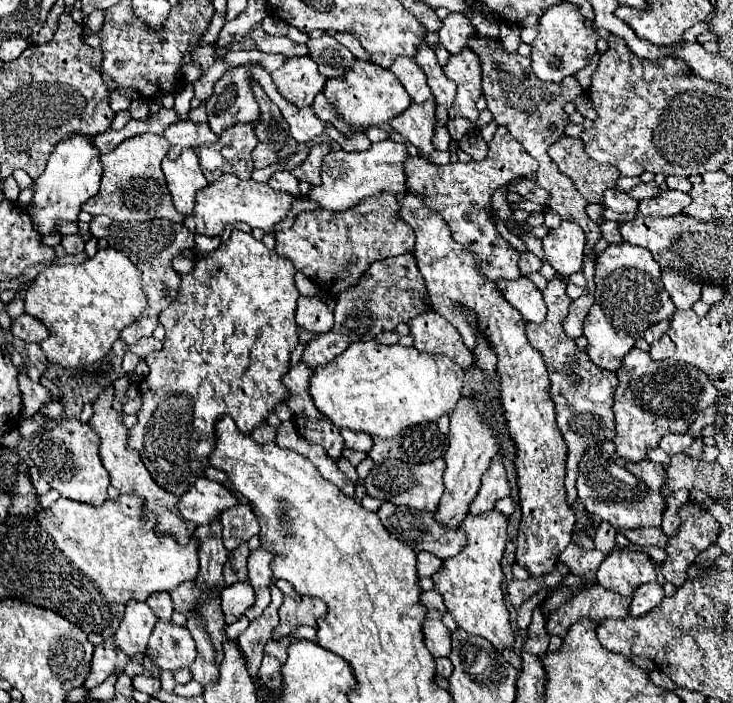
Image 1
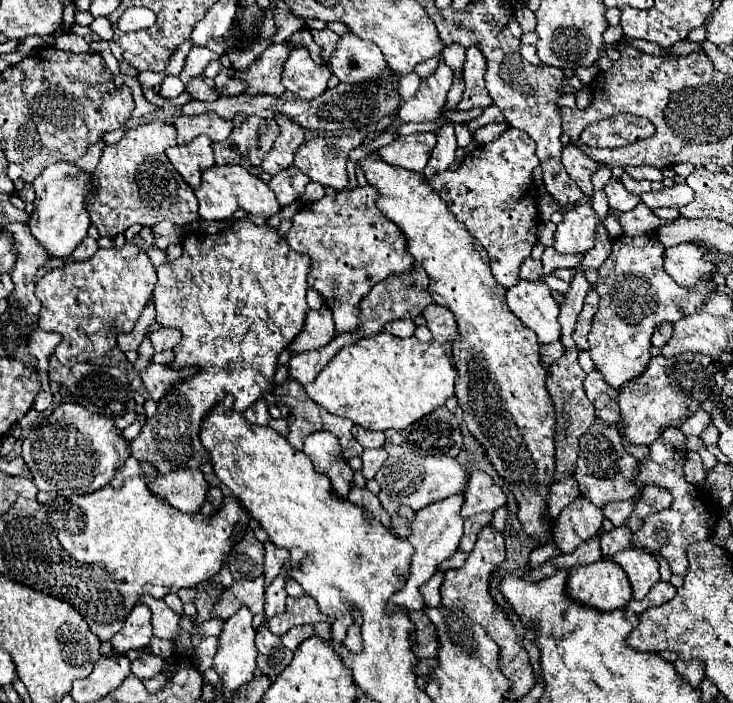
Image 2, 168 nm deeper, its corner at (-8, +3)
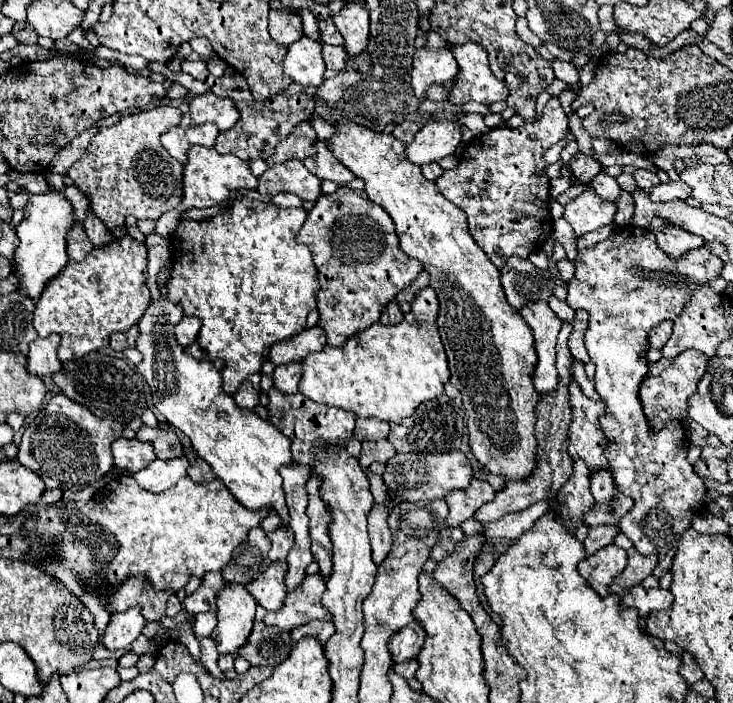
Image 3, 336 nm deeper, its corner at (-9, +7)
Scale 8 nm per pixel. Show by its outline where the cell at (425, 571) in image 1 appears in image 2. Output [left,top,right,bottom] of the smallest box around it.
[438,552,468,572]

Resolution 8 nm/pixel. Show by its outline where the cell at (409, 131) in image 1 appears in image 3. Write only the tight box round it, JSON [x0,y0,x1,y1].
[411,48,459,100]

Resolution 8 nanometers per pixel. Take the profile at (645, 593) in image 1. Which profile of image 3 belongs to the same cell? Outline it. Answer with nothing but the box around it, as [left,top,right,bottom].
[621,586,673,614]

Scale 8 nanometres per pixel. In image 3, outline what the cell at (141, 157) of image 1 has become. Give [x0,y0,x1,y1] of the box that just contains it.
[67,106,183,230]

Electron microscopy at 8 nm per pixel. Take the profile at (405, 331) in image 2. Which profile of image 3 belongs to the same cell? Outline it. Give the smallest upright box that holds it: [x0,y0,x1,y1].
[379,302,403,326]

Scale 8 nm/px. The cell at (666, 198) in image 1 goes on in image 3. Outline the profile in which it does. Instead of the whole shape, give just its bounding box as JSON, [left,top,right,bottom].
[649,182,691,202]

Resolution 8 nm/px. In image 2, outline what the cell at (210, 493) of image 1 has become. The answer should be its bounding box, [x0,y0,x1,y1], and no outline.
[146,470,208,514]

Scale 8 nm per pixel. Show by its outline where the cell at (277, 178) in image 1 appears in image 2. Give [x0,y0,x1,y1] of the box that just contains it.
[268,166,310,206]

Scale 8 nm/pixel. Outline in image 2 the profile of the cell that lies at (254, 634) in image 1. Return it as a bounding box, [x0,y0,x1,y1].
[266,568,290,618]

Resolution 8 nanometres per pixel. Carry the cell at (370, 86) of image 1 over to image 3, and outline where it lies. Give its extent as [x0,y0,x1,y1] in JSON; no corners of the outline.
[333,4,369,58]

